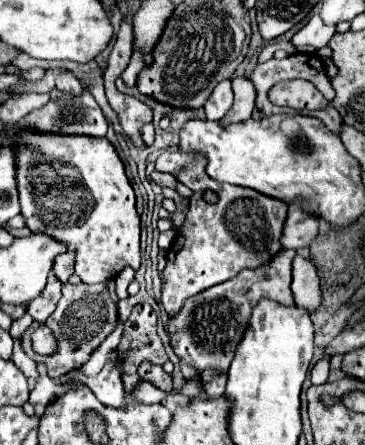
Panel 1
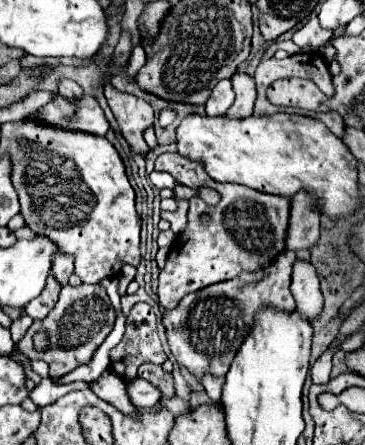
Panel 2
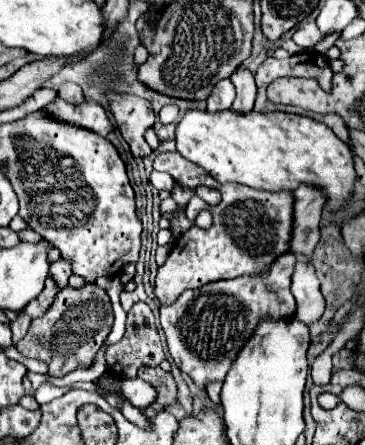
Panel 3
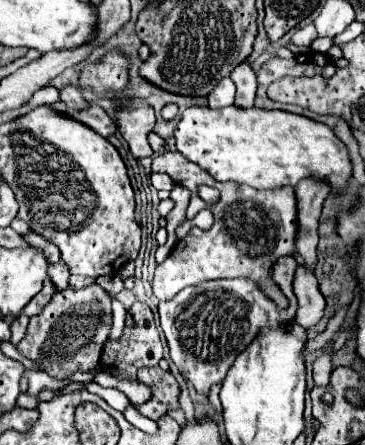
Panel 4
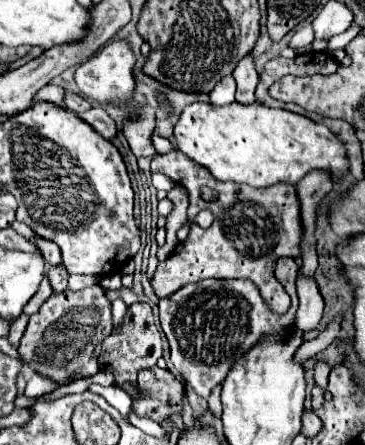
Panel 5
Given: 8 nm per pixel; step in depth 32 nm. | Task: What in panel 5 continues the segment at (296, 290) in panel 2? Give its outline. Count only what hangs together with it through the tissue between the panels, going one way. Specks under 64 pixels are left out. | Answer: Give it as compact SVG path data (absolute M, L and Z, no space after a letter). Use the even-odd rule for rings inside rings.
M298 276L296 286L298 286L298 298L300 298L300 308L296 314L296 328L306 334L318 326L322 318L322 310L324 310L324 300L316 288L314 278Z

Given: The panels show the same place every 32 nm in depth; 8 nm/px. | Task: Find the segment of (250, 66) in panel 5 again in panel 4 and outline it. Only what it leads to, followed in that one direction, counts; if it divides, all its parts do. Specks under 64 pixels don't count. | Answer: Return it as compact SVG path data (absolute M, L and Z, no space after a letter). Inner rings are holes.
M248 60L240 62L236 70L230 74L230 78L236 84L236 106L250 108L254 106L254 94L256 94L256 72L252 70L252 64Z

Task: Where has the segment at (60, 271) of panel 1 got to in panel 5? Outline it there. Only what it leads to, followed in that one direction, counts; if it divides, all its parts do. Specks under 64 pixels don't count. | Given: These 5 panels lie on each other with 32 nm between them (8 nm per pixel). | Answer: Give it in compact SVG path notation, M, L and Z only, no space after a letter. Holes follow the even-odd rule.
M48 266L48 280L56 294L64 292L68 288L68 272L64 266Z

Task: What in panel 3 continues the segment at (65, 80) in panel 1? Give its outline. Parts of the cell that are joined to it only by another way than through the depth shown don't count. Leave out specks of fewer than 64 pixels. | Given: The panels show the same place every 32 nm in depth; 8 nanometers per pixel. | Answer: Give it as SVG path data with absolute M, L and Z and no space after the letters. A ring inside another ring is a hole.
M72 82L62 84L60 90L58 90L58 96L60 96L62 100L70 102L70 104L76 104L76 106L80 106L80 102L84 100L84 96L82 96L82 88L80 88L78 84L72 84Z

